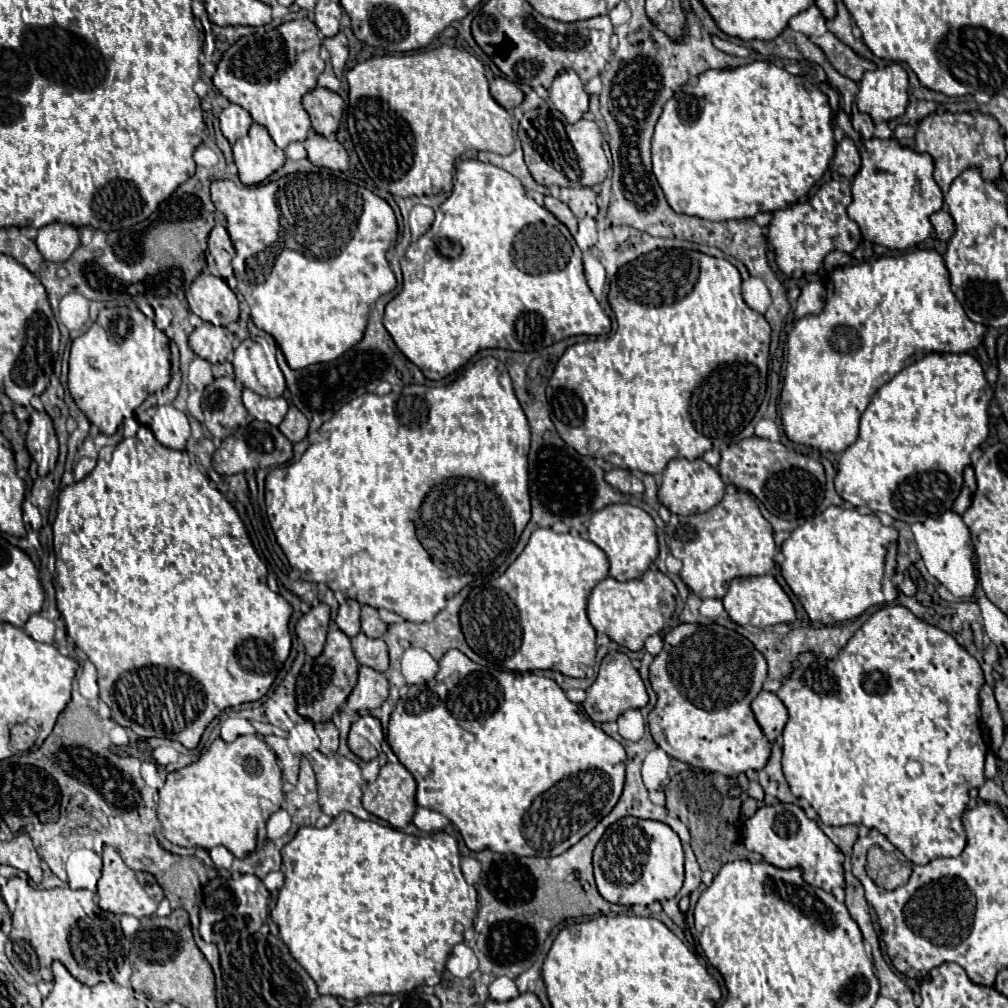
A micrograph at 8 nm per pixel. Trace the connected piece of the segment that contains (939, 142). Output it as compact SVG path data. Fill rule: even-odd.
M970 112L960 113L933 113L927 116L917 130L915 136L915 150L917 152L929 152L935 160L935 180L943 192L949 190L951 182L967 168L979 166L985 180L999 180L1001 178L1001 164L1007 158L1005 146L1003 146L1003 134L997 120L991 116L985 116L983 124L983 138L977 138L977 132L981 132L981 126L977 124L977 118L973 118Z

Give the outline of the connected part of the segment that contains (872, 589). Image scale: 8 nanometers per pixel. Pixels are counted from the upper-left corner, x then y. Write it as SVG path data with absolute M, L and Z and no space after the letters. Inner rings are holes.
M829 506L825 512L807 518L781 544L785 556L781 574L813 622L845 622L871 606L889 603L881 592L883 562L891 542L897 546L897 538L899 532L883 526L875 514Z

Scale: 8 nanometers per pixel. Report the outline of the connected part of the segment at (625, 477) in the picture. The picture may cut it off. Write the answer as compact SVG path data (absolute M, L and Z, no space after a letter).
M613 468L605 474L605 480L621 494L643 494L643 482L641 478L633 476L629 470Z

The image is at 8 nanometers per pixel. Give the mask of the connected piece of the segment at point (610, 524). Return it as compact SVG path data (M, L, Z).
M611 504L595 512L589 522L589 540L607 554L611 564L609 576L615 580L641 578L659 554L657 528L653 518L645 510L631 504Z

